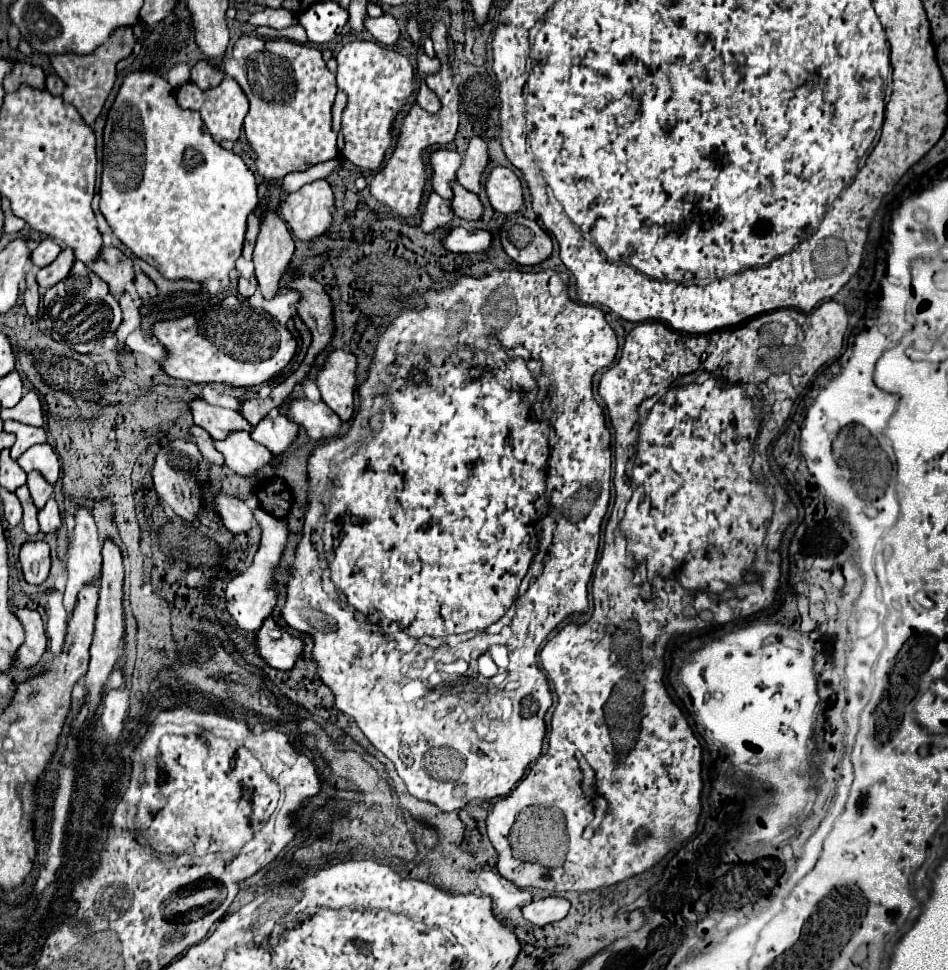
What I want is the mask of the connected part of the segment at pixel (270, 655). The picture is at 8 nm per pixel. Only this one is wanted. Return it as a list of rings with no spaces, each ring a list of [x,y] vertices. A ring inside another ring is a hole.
[[[268,616],[262,628],[254,632],[254,638],[260,658],[276,670],[290,670],[302,652],[302,640],[284,632],[272,616]]]

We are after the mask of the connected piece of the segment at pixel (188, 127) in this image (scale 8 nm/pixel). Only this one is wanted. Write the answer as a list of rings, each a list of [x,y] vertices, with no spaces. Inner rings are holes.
[[[128,72],[122,80],[122,86],[112,102],[112,108],[106,114],[106,126],[104,126],[104,172],[102,172],[102,186],[100,186],[100,212],[104,214],[104,218],[108,220],[112,234],[132,250],[134,256],[142,258],[146,264],[150,264],[152,268],[160,270],[164,274],[164,278],[168,280],[180,280],[180,278],[188,278],[188,280],[196,280],[196,282],[204,282],[208,278],[216,278],[216,280],[228,280],[228,272],[234,270],[234,262],[240,258],[242,254],[242,240],[244,240],[244,232],[246,232],[246,218],[248,214],[252,214],[252,210],[258,206],[260,196],[256,190],[256,178],[254,174],[248,170],[248,166],[242,162],[240,156],[236,156],[234,152],[224,150],[220,144],[214,142],[214,138],[208,134],[200,114],[192,112],[192,110],[184,110],[176,104],[176,96],[174,96],[174,88],[158,74],[154,72]]]

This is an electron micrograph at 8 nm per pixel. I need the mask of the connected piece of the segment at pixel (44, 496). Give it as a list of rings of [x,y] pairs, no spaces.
[[[30,472],[28,474],[28,490],[30,490],[30,494],[32,494],[32,500],[34,500],[34,506],[40,510],[40,508],[44,508],[44,504],[46,504],[46,500],[52,496],[52,492],[54,492],[54,486],[52,484],[48,484],[44,478],[42,478],[42,474],[36,474],[36,472]]]

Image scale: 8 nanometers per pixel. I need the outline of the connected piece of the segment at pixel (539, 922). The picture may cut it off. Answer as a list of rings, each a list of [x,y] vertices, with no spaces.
[[[556,896],[542,898],[542,900],[522,906],[524,918],[536,926],[546,926],[552,922],[558,922],[568,914],[568,910],[570,910],[570,902],[564,898],[556,898]]]

